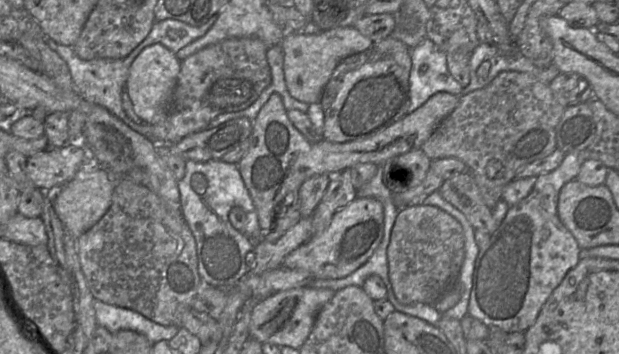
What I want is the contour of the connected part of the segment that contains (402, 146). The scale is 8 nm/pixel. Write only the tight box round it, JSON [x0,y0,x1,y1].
[237,92,459,234]

